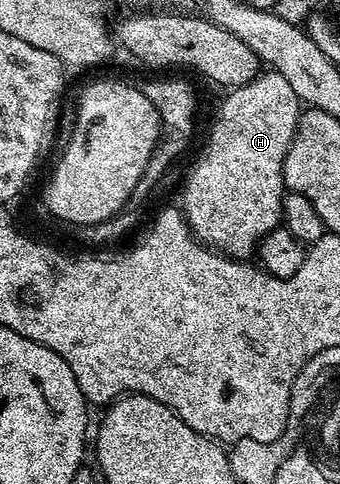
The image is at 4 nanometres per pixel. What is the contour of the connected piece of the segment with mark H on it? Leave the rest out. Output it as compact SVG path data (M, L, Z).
M262 72L247 84L232 87L226 94L229 95L217 110L217 119L205 142L205 151L198 156L185 182L183 213L198 242L220 250L230 258L249 260L254 257L261 237L282 225L281 209L287 193L283 160L297 131L297 120L301 117L303 104L295 96L291 84L287 84L283 76L272 72Z

